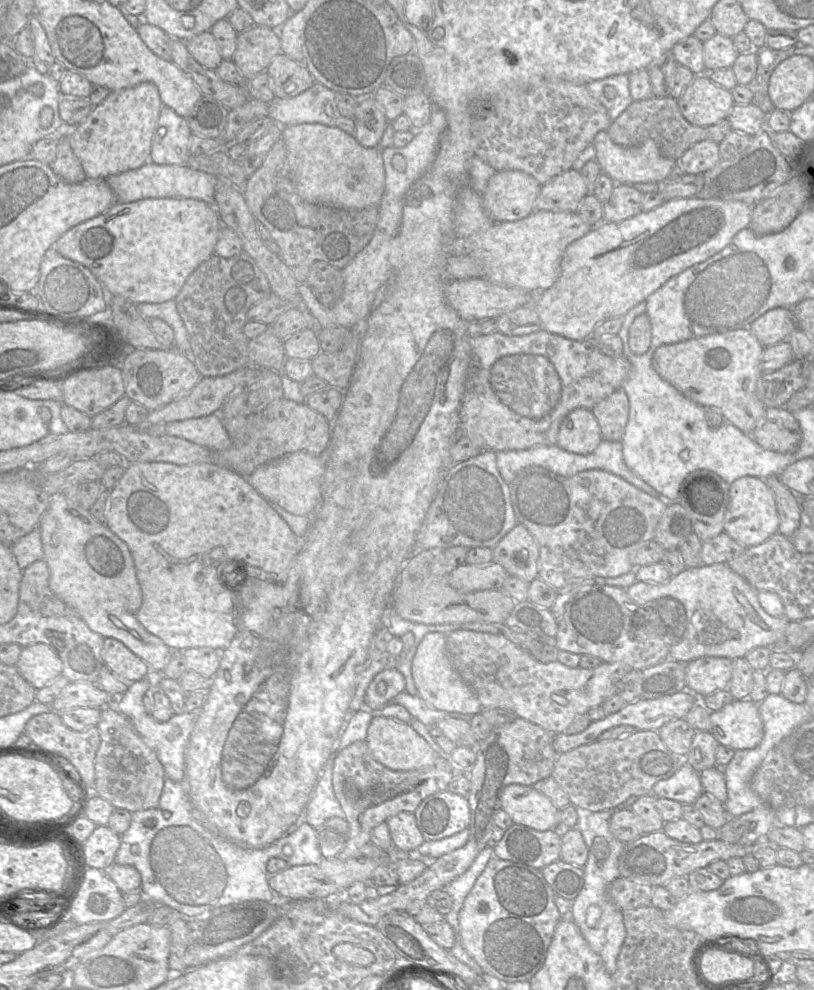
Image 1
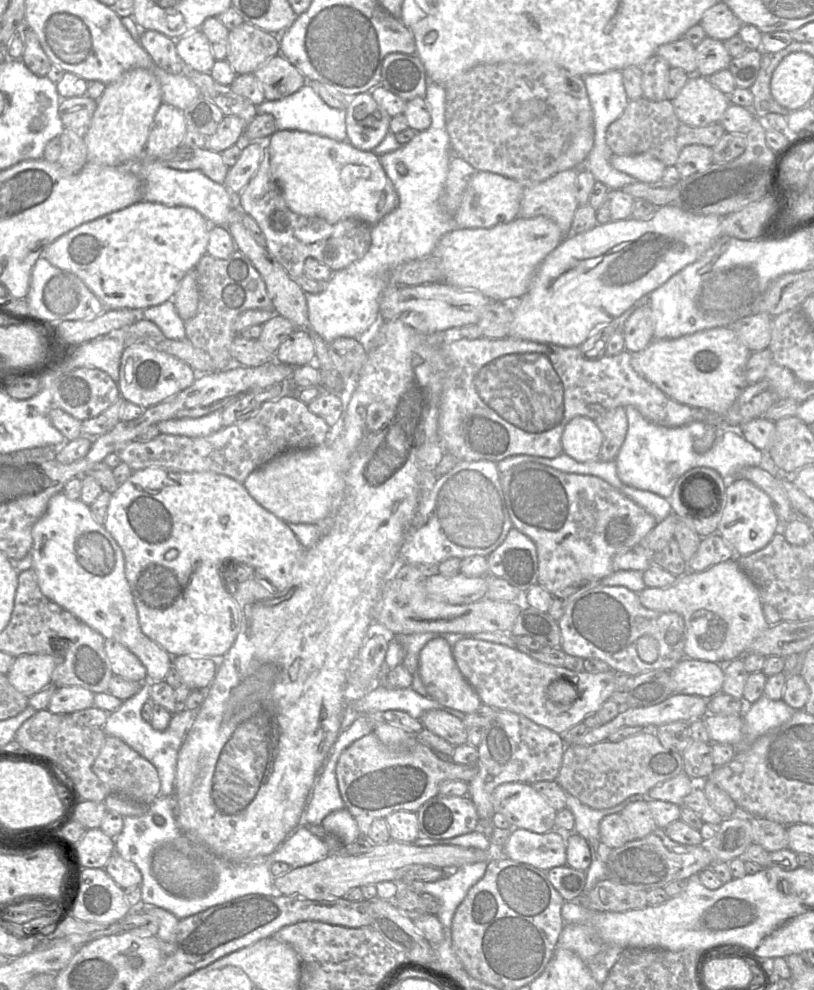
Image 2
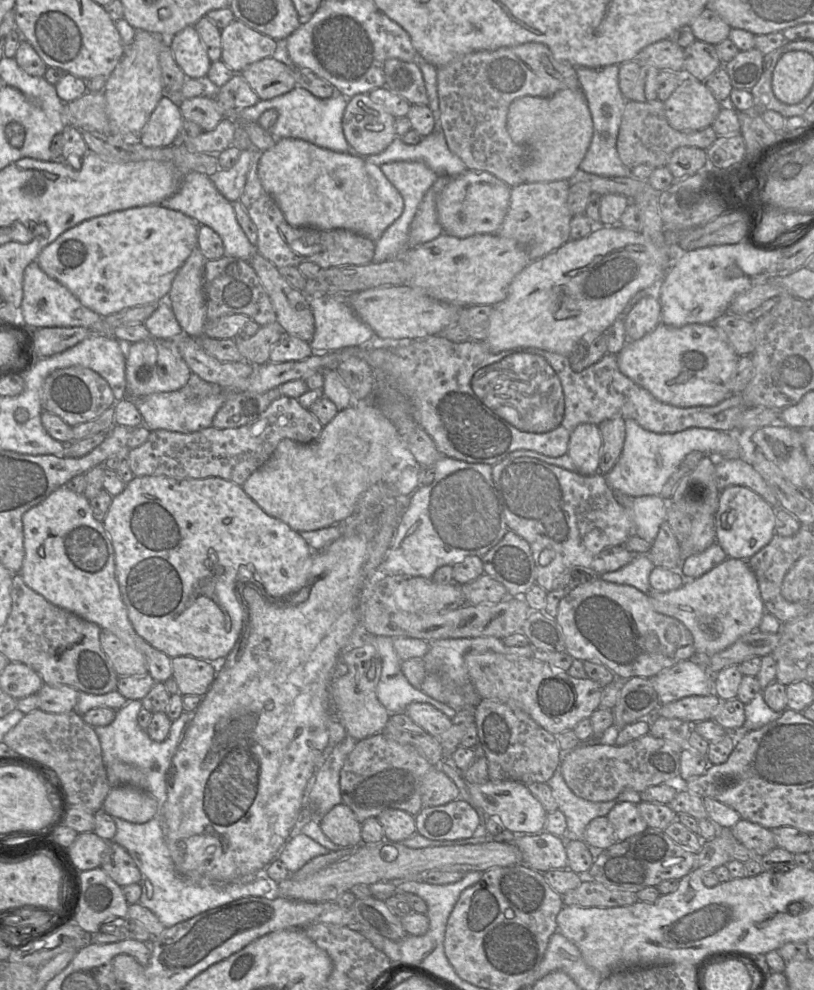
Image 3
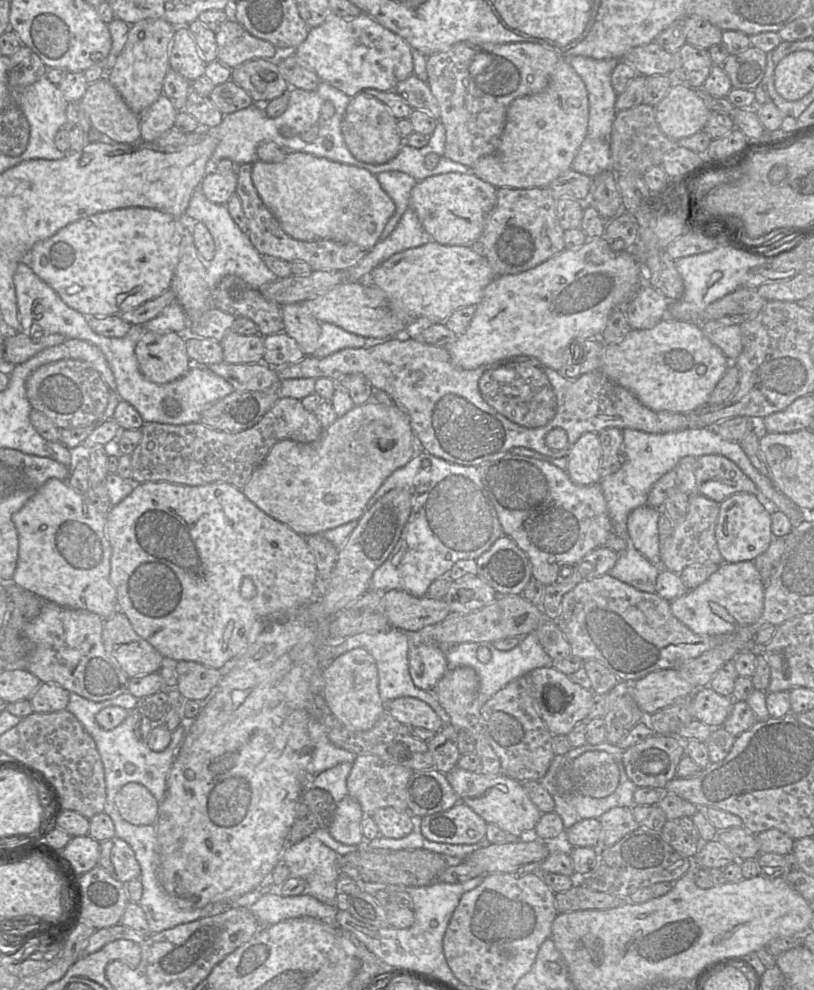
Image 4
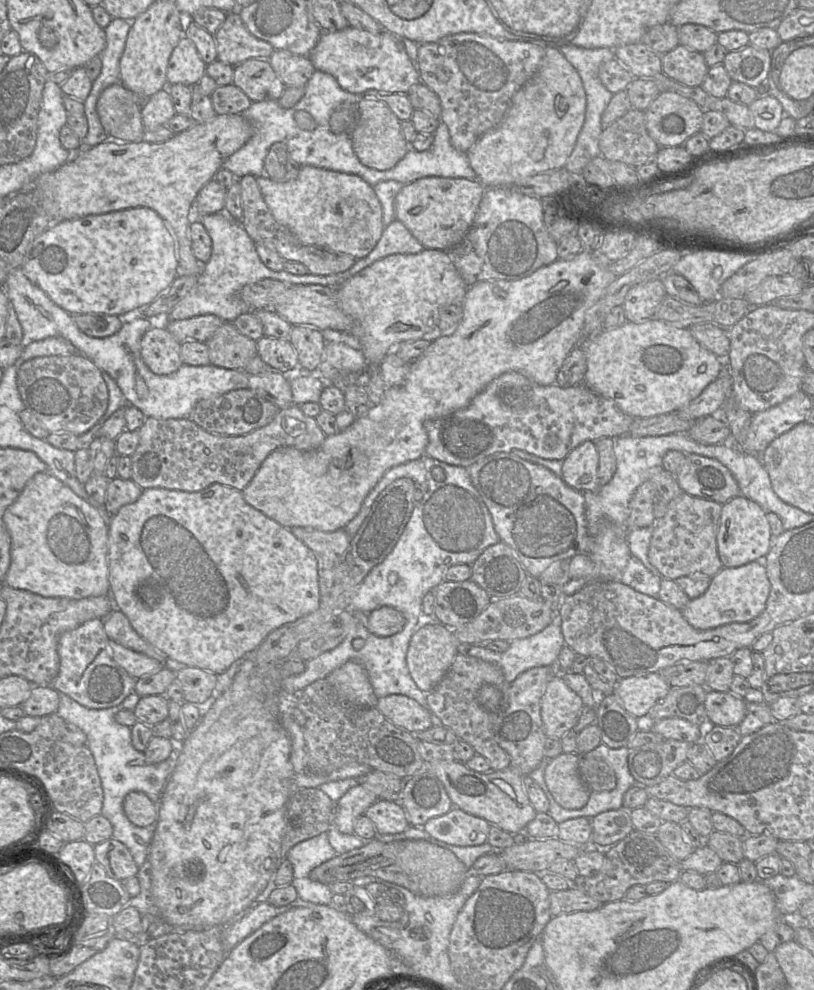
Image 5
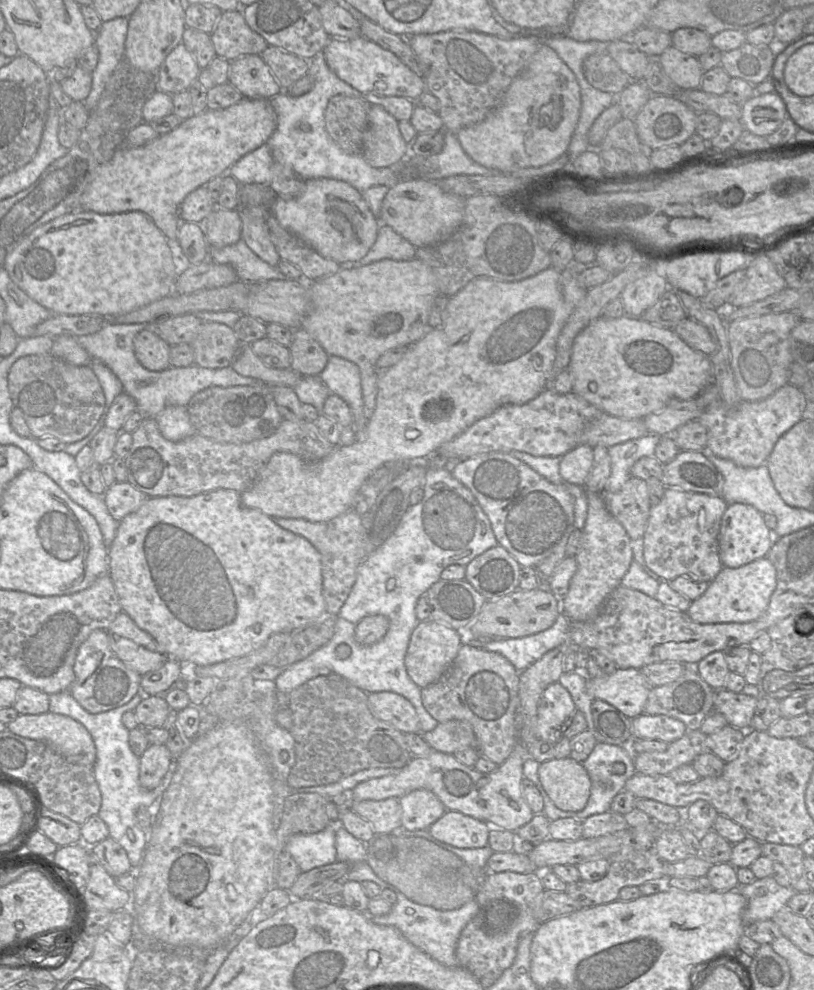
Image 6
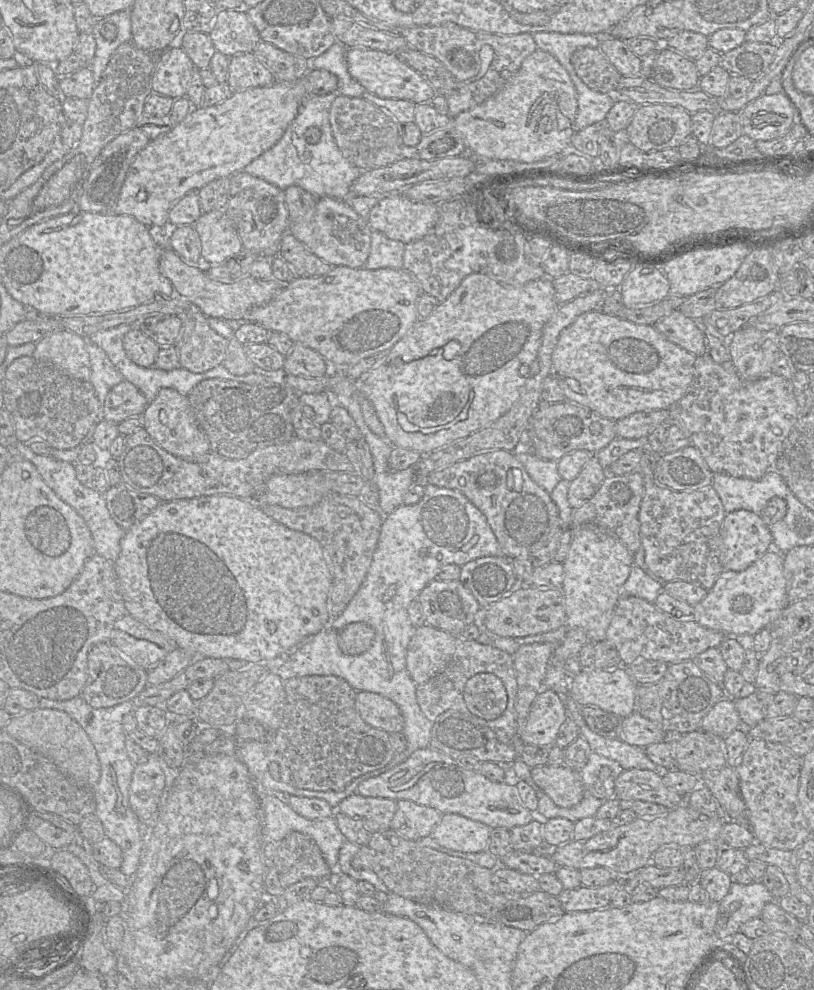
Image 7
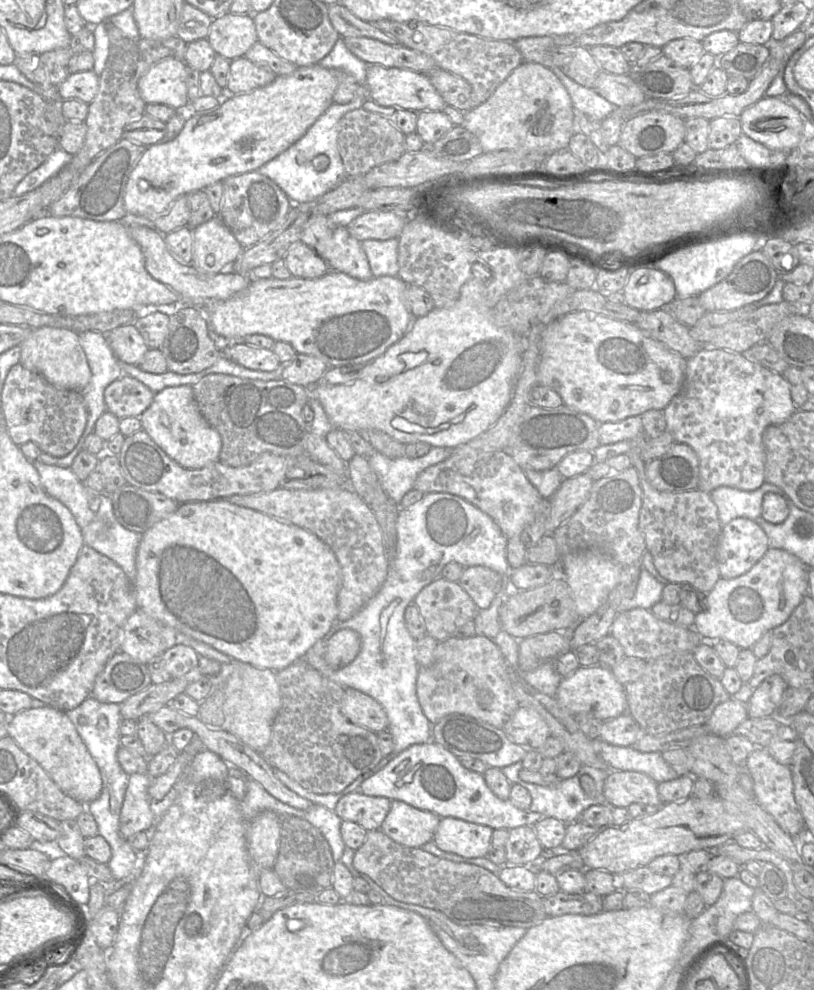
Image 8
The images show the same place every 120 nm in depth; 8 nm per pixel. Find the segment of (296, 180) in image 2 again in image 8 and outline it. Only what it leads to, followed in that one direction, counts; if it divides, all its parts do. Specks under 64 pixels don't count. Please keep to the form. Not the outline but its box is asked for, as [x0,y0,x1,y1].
[314,227,373,281]

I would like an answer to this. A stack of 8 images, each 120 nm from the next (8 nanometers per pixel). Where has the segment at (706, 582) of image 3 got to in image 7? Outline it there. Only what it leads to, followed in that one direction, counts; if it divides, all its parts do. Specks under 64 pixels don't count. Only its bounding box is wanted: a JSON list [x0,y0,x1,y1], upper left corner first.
[692,549,788,642]

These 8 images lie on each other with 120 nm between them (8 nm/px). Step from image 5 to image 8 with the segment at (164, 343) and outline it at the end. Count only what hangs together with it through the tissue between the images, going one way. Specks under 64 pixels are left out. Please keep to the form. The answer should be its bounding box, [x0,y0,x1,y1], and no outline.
[106,324,149,365]

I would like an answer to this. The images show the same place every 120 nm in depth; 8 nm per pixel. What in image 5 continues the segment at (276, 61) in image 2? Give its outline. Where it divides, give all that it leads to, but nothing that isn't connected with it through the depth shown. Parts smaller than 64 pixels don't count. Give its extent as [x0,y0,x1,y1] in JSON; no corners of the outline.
[233,58,286,102]

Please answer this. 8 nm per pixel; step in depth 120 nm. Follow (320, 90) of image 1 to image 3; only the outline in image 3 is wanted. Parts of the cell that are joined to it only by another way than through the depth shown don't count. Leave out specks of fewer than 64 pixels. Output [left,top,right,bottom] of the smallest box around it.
[258,86,362,157]

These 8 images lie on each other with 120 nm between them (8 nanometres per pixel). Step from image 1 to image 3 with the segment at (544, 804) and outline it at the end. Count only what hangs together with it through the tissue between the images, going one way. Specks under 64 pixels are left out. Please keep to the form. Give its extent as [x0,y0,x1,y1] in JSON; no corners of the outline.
[468,781,547,835]

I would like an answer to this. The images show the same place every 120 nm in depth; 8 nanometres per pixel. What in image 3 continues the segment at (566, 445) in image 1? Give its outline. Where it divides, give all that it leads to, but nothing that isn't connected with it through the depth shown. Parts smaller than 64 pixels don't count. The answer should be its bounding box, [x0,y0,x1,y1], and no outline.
[568,424,602,475]

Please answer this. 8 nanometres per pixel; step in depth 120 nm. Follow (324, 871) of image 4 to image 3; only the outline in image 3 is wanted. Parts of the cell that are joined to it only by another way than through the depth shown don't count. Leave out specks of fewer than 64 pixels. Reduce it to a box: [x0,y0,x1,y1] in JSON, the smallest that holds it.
[279,833,330,873]

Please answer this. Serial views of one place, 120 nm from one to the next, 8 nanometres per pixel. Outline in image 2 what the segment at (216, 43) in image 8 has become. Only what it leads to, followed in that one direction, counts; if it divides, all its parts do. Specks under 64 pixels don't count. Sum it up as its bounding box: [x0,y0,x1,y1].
[226,22,279,75]

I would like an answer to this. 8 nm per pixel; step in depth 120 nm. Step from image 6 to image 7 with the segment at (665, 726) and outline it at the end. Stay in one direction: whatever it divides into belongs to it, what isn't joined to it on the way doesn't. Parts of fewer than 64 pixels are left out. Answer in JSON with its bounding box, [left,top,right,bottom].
[619,713,667,748]

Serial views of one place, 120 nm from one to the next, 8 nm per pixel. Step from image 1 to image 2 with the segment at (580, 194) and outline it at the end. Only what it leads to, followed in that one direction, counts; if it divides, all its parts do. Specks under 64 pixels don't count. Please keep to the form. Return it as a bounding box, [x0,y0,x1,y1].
[518,169,579,236]

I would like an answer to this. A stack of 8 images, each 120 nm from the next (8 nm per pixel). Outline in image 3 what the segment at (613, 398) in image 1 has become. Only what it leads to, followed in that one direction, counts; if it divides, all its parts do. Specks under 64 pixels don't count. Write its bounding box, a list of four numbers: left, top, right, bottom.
[598,417,625,474]

